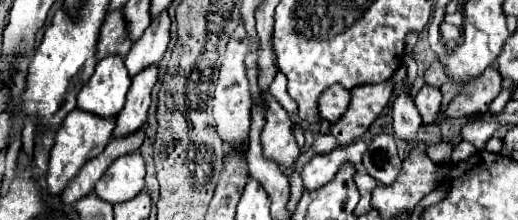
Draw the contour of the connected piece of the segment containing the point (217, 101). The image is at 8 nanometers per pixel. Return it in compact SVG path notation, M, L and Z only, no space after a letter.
M239 24L239 28L233 32L219 74L217 74L217 82L215 82L215 96L213 96L213 118L217 122L217 132L219 136L229 144L229 146L237 146L239 142L243 142L247 138L249 132L249 124L251 124L251 96L249 96L249 84L245 78L245 58L247 54L247 32L243 28L243 24Z

